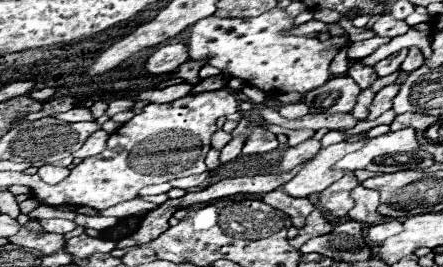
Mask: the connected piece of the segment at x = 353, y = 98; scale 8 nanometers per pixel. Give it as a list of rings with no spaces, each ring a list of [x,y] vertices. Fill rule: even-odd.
[[[343,75],[305,93],[303,103],[309,107],[309,113],[349,113],[355,107],[359,93],[359,85],[349,75]]]

